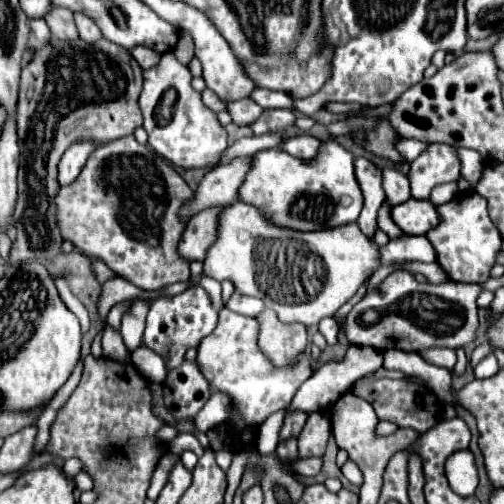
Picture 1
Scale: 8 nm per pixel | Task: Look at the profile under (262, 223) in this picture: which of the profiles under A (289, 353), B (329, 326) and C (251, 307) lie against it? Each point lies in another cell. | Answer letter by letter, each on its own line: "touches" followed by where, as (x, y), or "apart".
A: touches (286, 322)
B: touches (324, 318)
C: touches (251, 296)

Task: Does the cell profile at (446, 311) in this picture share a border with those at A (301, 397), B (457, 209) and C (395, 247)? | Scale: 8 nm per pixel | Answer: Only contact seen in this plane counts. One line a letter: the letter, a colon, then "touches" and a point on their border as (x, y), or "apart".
A: touches (367, 346)
B: touches (462, 283)
C: touches (384, 278)

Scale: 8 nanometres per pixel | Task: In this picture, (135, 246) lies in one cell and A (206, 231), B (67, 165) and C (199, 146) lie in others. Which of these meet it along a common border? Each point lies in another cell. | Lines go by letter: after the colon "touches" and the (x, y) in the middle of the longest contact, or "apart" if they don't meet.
A: touches (179, 243)
B: touches (81, 169)
C: touches (159, 155)

